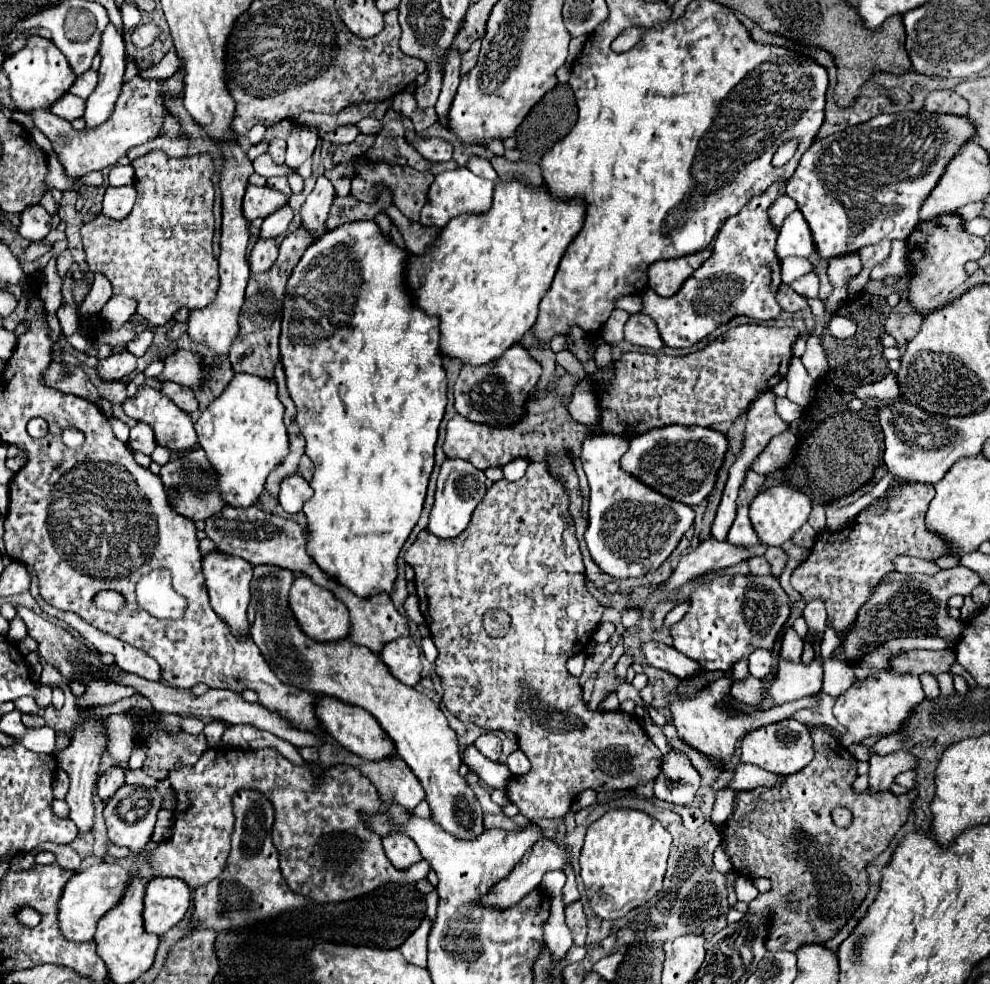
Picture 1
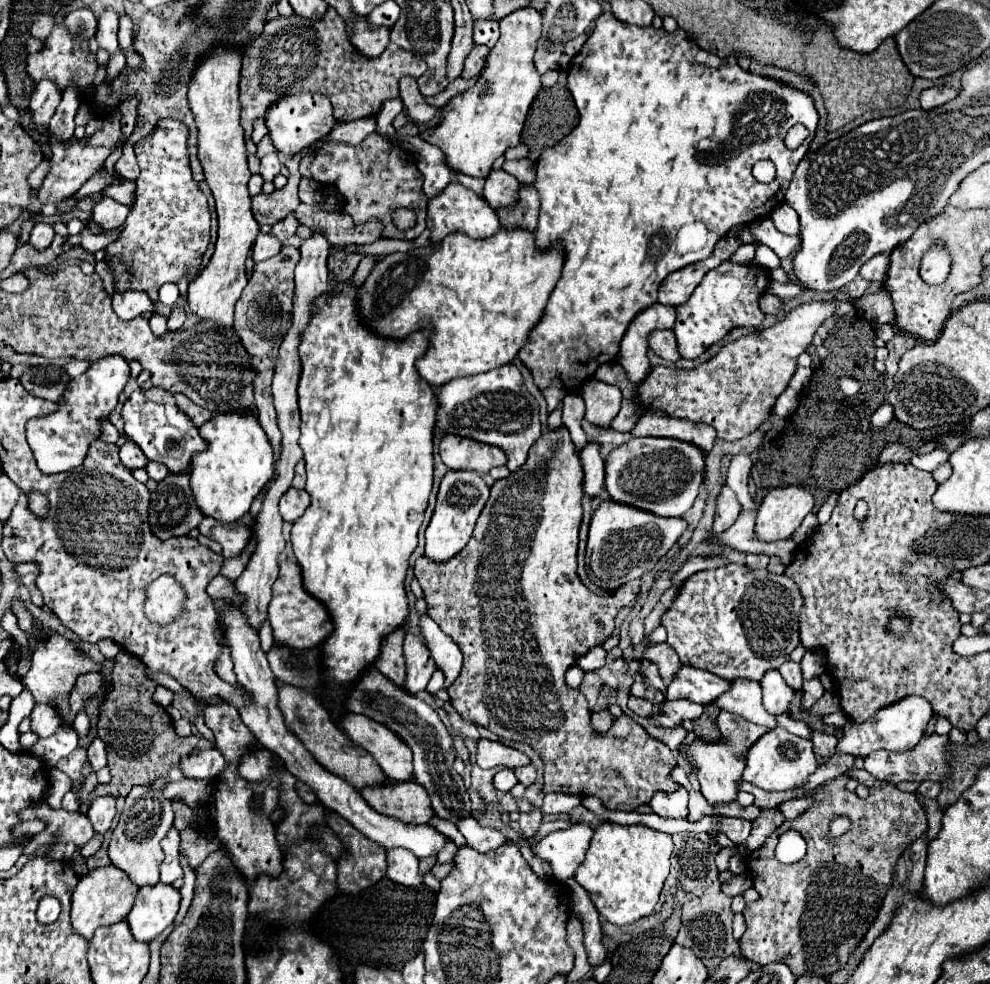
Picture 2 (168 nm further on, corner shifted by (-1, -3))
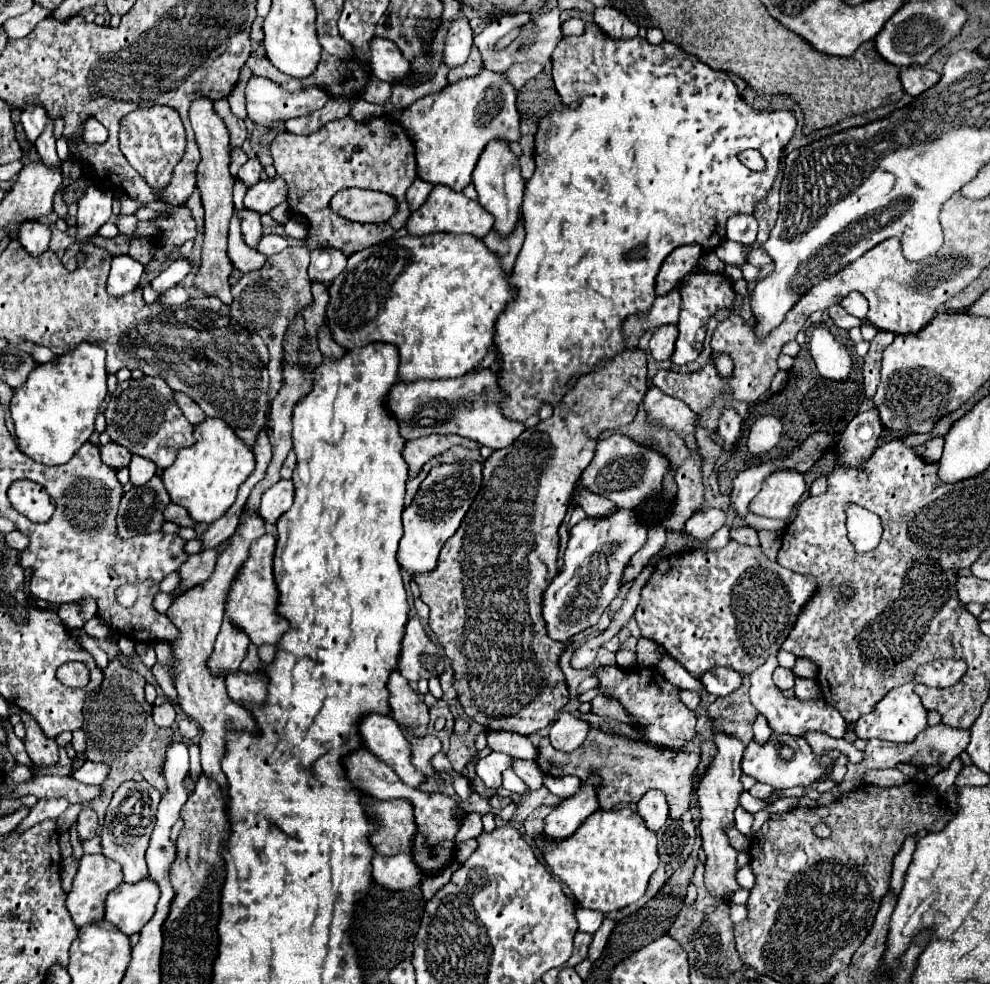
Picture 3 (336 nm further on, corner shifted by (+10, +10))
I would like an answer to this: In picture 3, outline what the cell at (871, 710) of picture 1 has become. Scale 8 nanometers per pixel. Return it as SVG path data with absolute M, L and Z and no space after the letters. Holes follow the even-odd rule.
M900 686L896 690L890 690L876 706L870 714L864 714L856 720L854 724L854 732L858 738L862 740L872 740L872 738L880 738L880 740L888 740L888 742L898 742L898 744L906 744L912 742L920 730L926 728L926 710L920 702L920 696L912 690L912 686Z

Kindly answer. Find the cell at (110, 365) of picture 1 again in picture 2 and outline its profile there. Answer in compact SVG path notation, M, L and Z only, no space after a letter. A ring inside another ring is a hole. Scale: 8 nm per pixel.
M119 355L103 357L91 363L83 375L71 379L71 387L67 387L67 395L59 399L59 409L55 413L27 421L27 443L33 451L39 471L45 475L65 473L85 461L91 441L101 437L101 421L109 419L109 413L115 409L127 381L129 363Z

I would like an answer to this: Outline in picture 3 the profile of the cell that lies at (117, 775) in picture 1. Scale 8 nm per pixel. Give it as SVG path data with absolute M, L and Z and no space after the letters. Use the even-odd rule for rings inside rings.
M86 806L82 808L78 822L76 822L76 830L78 830L78 838L86 840L86 838L94 838L96 830L98 830L98 816L94 812L94 808Z

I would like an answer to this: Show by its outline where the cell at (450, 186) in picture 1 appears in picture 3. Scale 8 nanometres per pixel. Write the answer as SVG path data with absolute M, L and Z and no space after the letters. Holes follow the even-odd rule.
M434 186L428 200L418 210L414 210L406 222L408 234L416 236L434 234L434 232L452 232L452 234L476 234L484 238L492 226L494 226L492 214L488 214L478 204L478 200L470 200L462 192L456 192L452 188L448 190L448 186Z

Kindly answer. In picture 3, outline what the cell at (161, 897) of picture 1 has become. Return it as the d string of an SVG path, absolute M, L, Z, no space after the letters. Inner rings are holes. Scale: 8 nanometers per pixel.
M150 878L136 884L124 882L108 894L104 918L132 936L134 932L140 932L142 926L154 916L160 891L158 884Z

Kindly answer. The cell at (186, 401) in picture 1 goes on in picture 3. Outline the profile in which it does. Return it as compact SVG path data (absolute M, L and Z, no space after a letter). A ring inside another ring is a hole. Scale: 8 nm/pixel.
M174 392L174 400L176 400L176 404L180 406L182 414L184 414L192 424L200 424L200 422L206 418L204 412L202 412L202 408L200 408L192 398L188 398L186 394Z

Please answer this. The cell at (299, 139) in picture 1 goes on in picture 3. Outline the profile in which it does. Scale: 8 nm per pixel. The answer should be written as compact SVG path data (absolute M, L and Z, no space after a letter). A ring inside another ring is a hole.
M250 78L246 84L246 110L248 110L248 118L254 124L260 124L264 128L274 128L276 124L282 124L290 118L298 118L304 114L312 114L314 110L324 108L324 104L328 102L328 94L324 94L324 90L320 88L300 88L300 90L286 90L280 84L268 80L268 78Z

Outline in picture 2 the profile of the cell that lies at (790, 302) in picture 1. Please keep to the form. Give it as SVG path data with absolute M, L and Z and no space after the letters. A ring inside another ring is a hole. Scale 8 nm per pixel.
M765 293L763 299L759 299L759 307L761 307L761 311L765 311L765 313L769 313L769 315L775 315L775 313L779 313L779 309L781 309L781 299L775 297L775 295Z

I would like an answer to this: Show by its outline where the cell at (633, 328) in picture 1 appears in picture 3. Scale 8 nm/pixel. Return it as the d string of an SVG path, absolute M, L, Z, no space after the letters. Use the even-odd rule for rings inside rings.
M664 324L654 330L650 338L650 352L656 360L668 360L674 352L674 342L676 342L676 326L674 324Z

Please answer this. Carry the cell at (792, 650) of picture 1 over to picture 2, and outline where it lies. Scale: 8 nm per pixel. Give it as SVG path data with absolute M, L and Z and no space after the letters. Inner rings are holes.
M787 661L779 673L783 675L785 683L793 687L793 691L799 691L801 685L803 685L803 675L801 675L801 665L799 663L793 663L793 661Z

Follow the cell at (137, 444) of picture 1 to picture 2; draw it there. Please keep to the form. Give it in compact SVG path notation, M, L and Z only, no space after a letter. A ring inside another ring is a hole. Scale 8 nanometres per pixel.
M127 441L121 449L119 449L119 459L121 463L127 467L127 469L141 469L147 465L147 457L143 455L143 451L133 443L133 441Z

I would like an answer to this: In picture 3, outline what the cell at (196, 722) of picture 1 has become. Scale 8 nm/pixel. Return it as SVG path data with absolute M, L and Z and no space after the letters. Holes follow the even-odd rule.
M164 702L162 706L154 706L154 722L160 728L170 728L176 722L176 710L170 702Z

